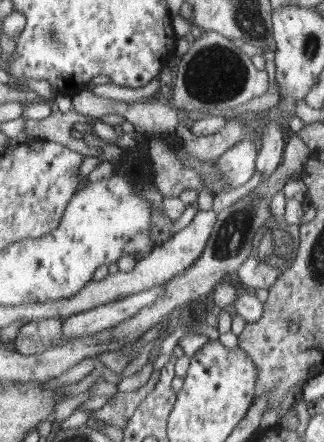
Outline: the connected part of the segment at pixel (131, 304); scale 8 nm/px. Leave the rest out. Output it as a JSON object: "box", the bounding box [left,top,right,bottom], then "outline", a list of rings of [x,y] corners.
{"box":[62,286,164,338],"outline":[[[153,286],[133,295],[108,302],[62,320],[63,337],[80,338],[109,329],[135,315],[143,306],[163,296],[164,286]]]}

